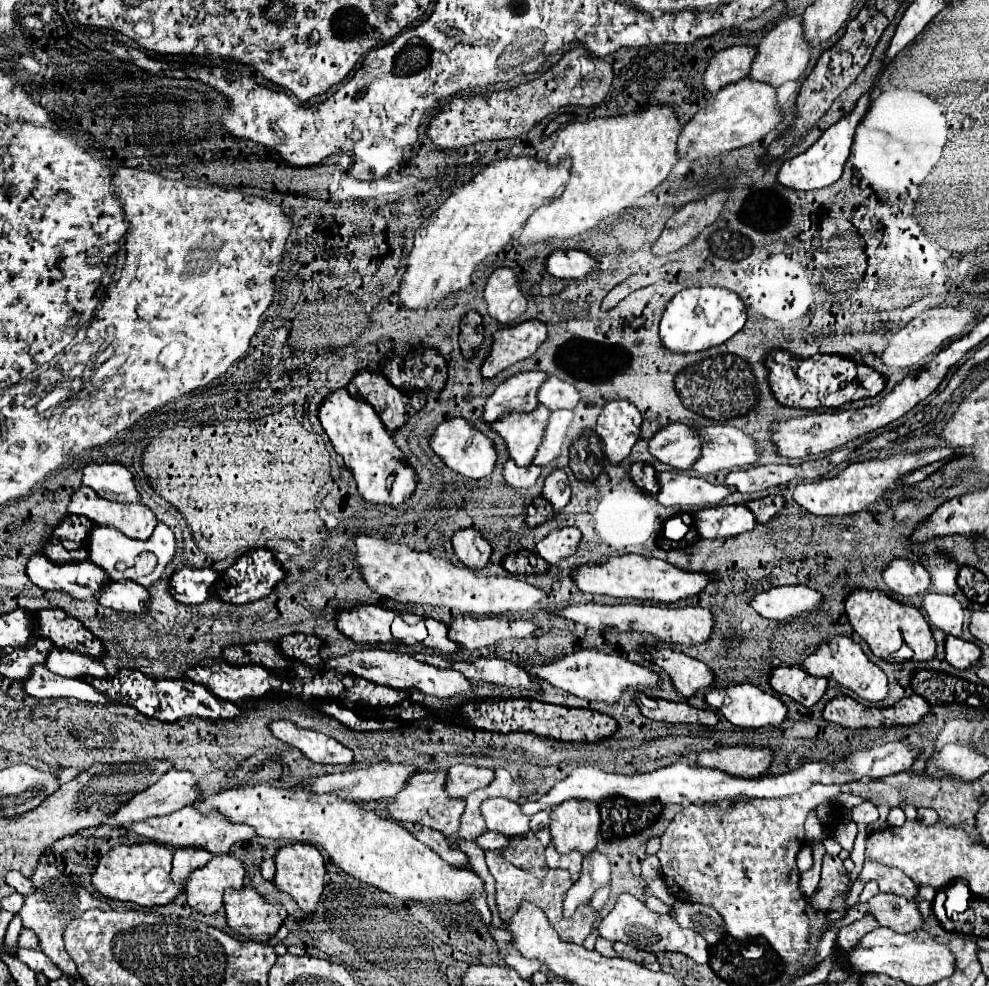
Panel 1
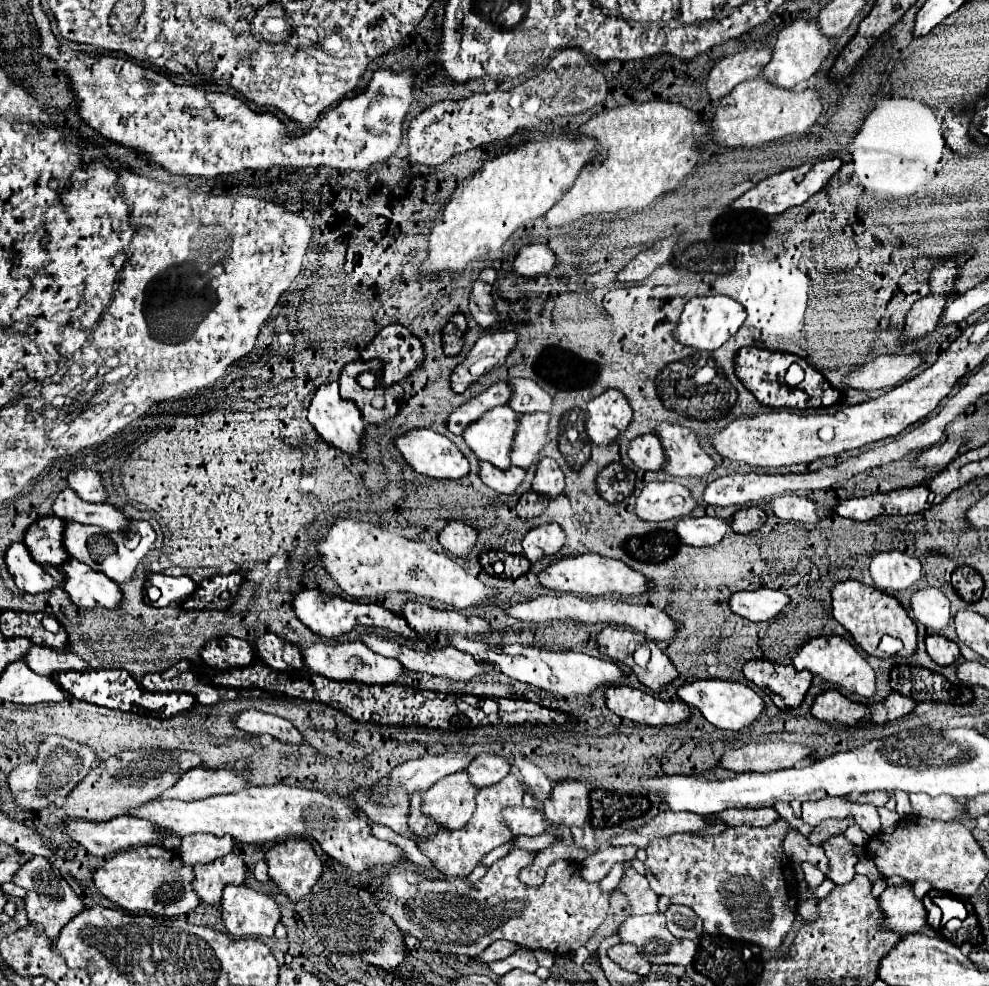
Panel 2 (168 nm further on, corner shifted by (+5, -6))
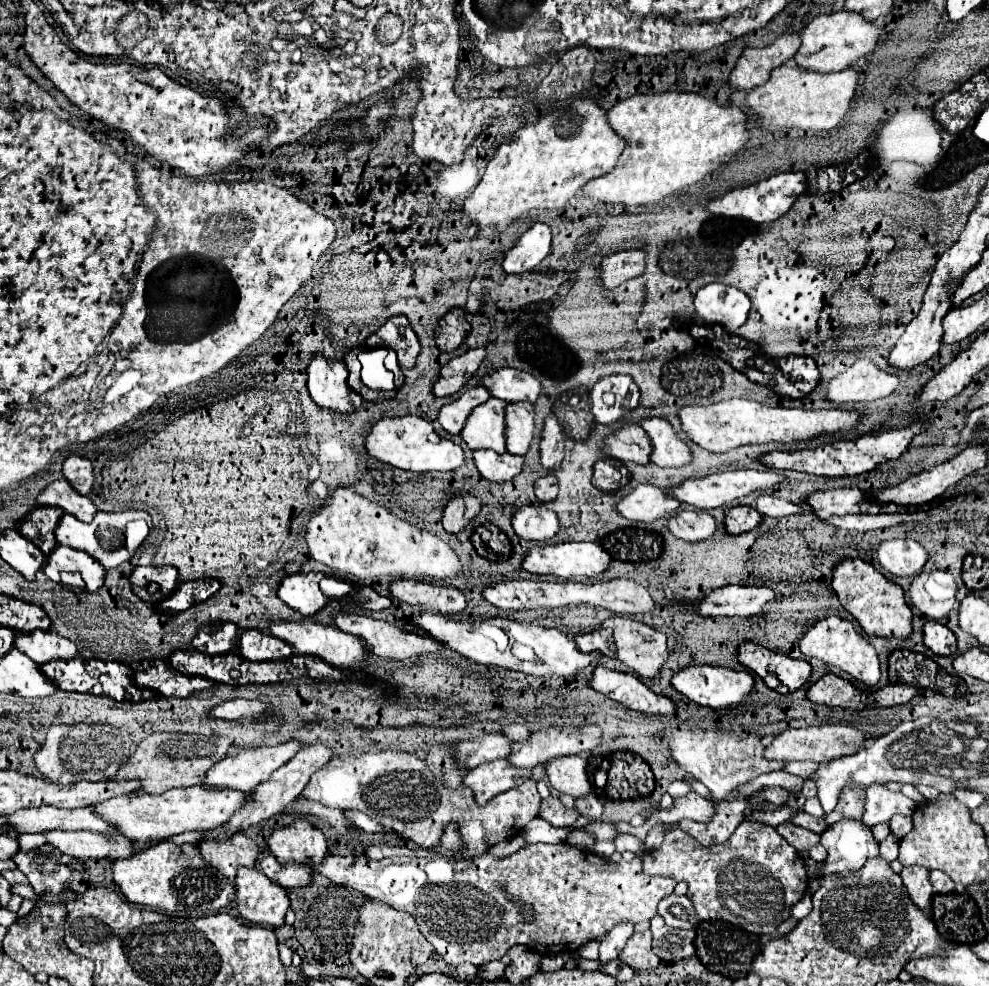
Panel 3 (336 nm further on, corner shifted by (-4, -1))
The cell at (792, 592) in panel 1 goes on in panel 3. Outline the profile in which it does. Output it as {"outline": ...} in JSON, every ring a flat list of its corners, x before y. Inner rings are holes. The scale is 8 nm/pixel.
{"outline":[[725,586,713,590,699,602,703,616,755,616,777,600,777,592,767,586]]}

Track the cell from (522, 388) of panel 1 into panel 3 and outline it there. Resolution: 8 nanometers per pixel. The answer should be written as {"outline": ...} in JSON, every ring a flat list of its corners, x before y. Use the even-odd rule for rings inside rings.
{"outline":[[473,386,467,392,459,394,453,402,445,404,439,412,439,422,441,426,449,432,449,434,459,434,461,428,465,426,465,420,469,416,469,412,477,406,483,404,485,400,489,400,489,392,487,388,481,386]]}

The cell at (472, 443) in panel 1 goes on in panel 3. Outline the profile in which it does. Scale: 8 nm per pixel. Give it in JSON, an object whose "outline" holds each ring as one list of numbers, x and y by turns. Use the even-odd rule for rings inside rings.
{"outline":[[401,416,401,418,383,418,379,420,367,436,367,452,391,466,411,470,411,472,451,472,465,462,463,450,459,444,441,438,433,426,419,416]]}

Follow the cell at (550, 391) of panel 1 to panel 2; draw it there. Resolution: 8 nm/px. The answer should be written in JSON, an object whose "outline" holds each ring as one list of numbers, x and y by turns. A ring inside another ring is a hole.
{"outline":[[514,377,510,379,510,387,512,395,508,399,508,407,518,413,548,411,552,407,552,397,548,397,548,393,544,393,544,389,540,389,540,385,530,379]]}

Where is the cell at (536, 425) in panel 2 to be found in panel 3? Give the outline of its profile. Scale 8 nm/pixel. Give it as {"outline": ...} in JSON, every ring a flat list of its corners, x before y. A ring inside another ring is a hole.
{"outline":[[515,402,507,404,505,412,507,412,505,416,507,452,525,456,535,430,535,406,529,402]]}

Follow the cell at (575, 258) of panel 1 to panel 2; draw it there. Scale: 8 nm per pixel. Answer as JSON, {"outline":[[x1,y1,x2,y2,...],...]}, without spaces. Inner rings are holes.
{"outline":[[530,243,524,245,514,259,514,273,524,275,524,277,532,277,538,273,550,273,550,269,556,265,556,255,540,243]]}

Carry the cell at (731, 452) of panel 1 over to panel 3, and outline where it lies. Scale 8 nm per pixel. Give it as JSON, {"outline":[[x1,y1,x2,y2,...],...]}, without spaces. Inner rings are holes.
{"outline":[[645,418,641,420,641,426,653,444,653,464,663,468,679,468,693,462,691,448,677,438,673,426,665,418]]}

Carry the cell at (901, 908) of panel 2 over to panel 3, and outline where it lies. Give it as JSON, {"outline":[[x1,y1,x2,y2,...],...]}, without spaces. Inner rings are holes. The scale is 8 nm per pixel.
{"outline":[[907,866,901,870,901,878,903,878,903,884,905,884,913,904,917,904,917,908,921,908,921,910,931,908,933,890,931,890,931,882,929,882,929,870,925,870,921,866]]}

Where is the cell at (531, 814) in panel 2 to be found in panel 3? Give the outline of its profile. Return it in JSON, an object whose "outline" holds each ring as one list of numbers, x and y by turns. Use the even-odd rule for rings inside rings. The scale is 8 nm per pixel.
{"outline":[[549,796,549,798,541,800,537,818,547,820,547,822,549,822,551,826,555,826,555,828,565,828,565,826,571,826,571,824,579,818,579,812,577,812,577,810,567,810,567,808,559,802,559,798]]}

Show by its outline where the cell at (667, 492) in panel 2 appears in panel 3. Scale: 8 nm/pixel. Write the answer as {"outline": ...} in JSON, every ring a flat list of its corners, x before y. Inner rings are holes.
{"outline":[[639,484,631,494,627,494,619,504,617,510,631,520,637,522,655,522,675,510,681,508,681,502,669,496,663,488,651,484]]}

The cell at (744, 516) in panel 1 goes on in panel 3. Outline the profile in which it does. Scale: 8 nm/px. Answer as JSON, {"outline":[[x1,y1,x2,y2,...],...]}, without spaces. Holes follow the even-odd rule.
{"outline":[[681,510,669,518,667,528,681,540,699,542,717,530,717,522,711,514,703,510]]}

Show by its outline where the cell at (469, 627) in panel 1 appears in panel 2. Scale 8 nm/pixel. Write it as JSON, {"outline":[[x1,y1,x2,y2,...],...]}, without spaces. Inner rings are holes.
{"outline":[[406,601,400,617,408,621,412,629,418,633,430,633,430,631,448,631,448,633,460,633,460,635,474,635,474,633,488,633,490,627,482,617,476,615,462,615,458,611,442,611,434,609,428,603,416,603]]}

